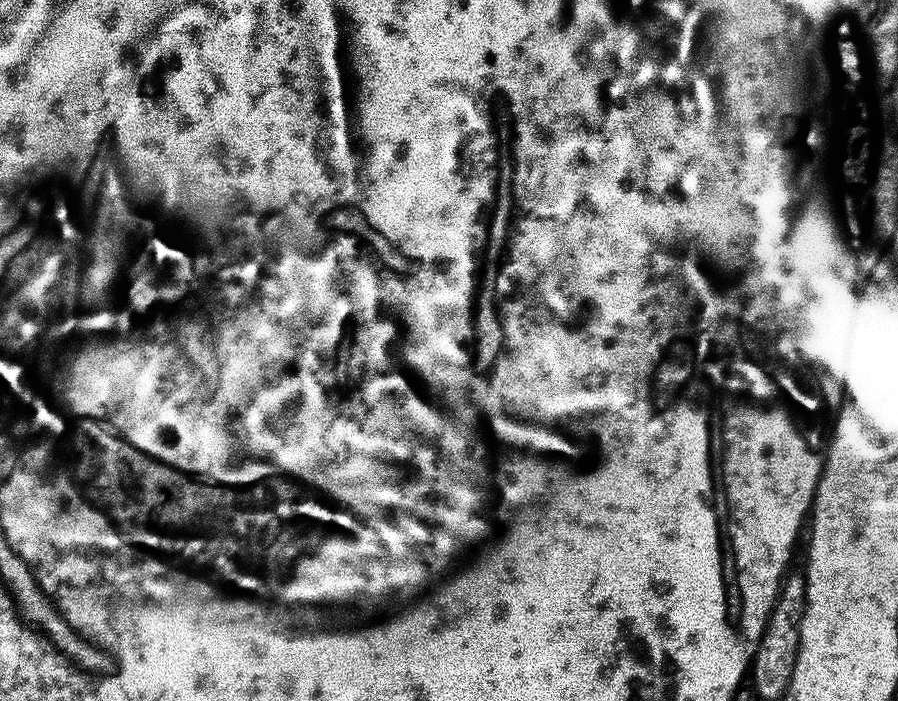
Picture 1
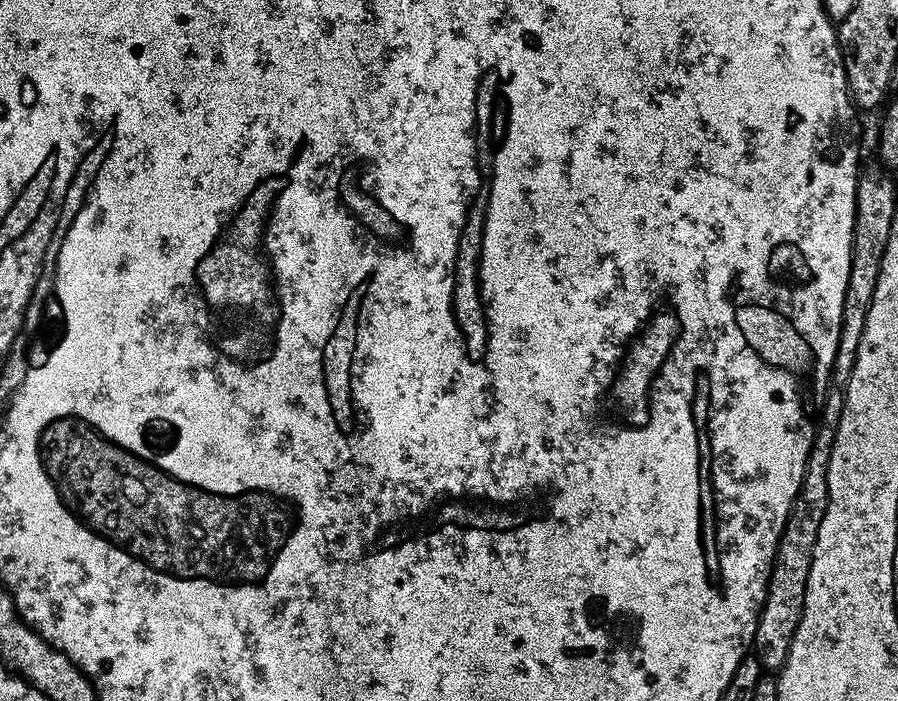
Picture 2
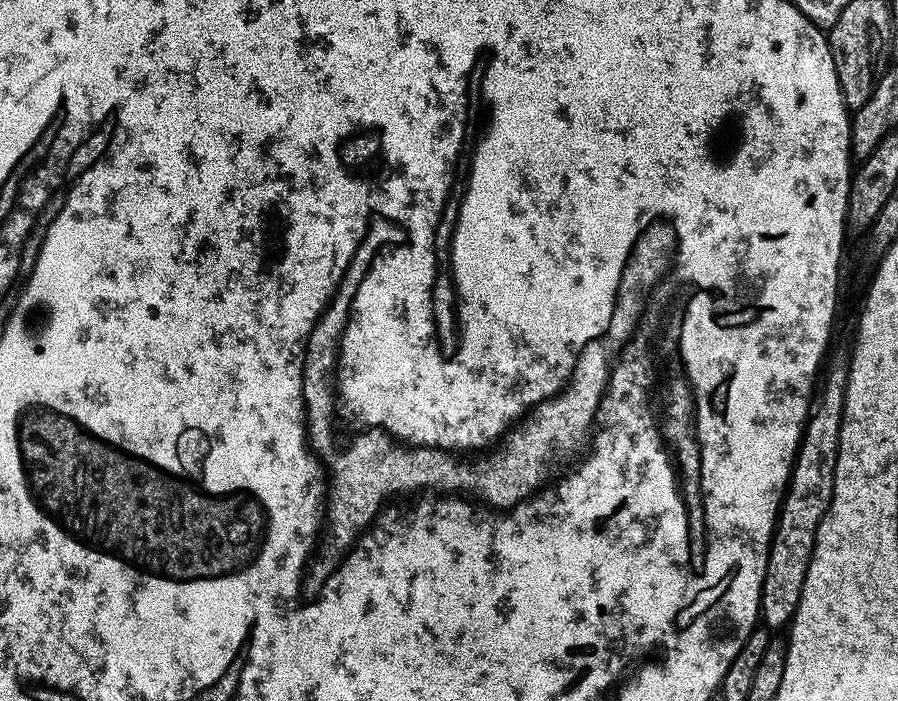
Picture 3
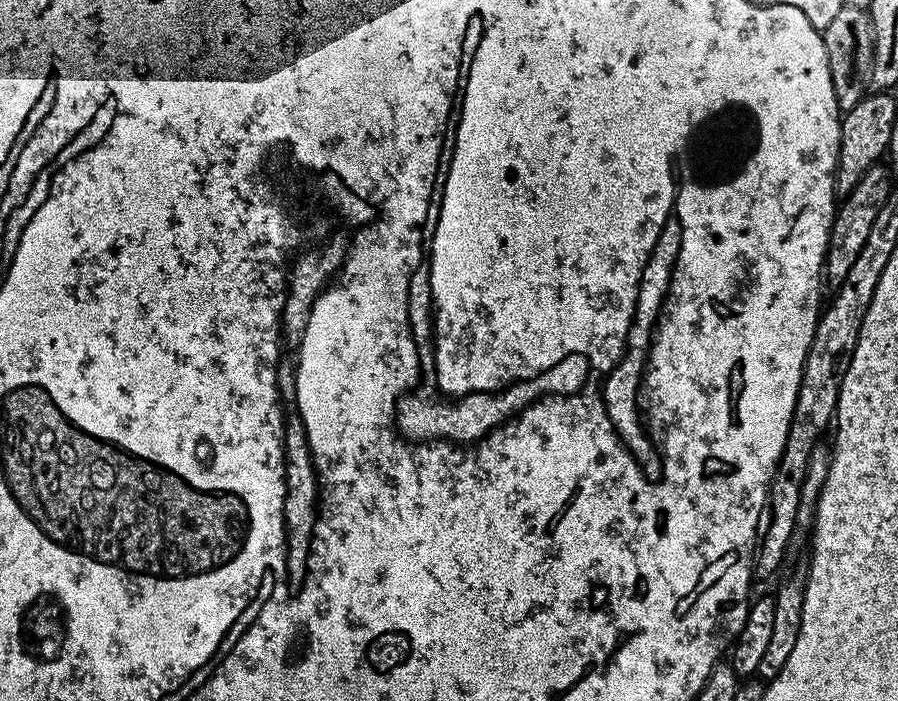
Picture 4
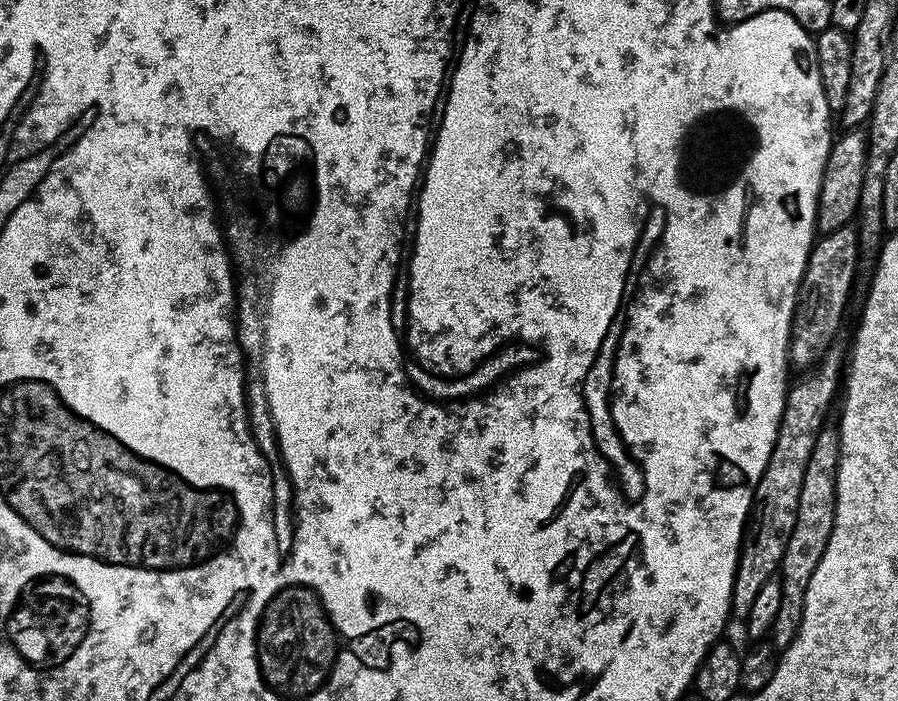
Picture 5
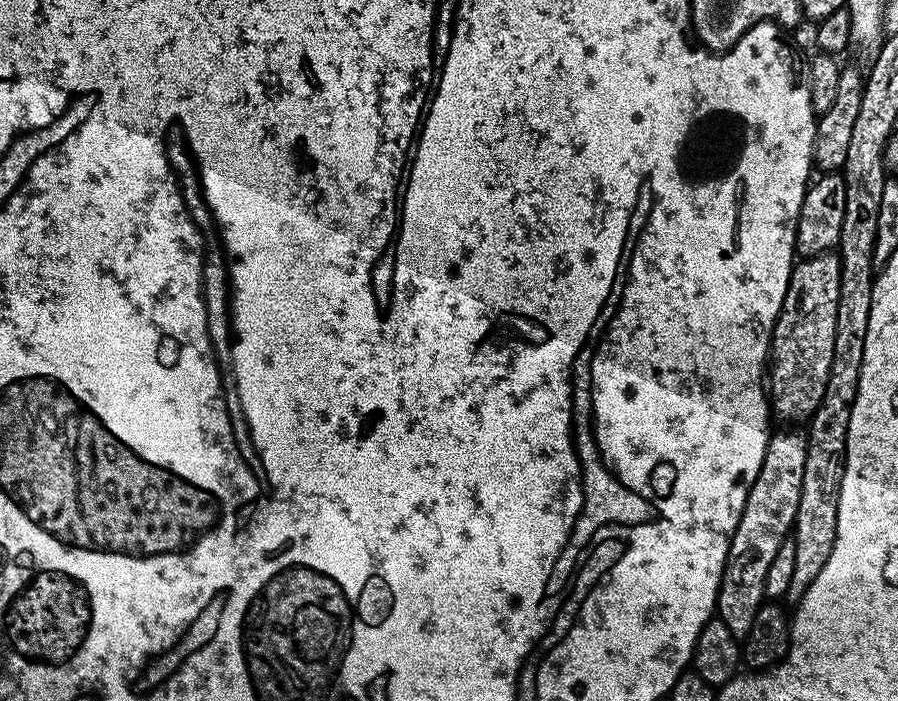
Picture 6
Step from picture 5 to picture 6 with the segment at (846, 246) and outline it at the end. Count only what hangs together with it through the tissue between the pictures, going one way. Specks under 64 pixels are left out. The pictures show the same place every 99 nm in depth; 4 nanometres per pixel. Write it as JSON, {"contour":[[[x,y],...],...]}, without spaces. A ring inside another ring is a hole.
{"contour":[[[835,251],[820,252],[816,256],[805,256],[797,259],[792,266],[790,282],[786,290],[786,298],[782,302],[782,310],[776,319],[776,325],[772,331],[772,342],[770,345],[770,359],[766,365],[766,388],[770,393],[770,412],[773,417],[785,420],[785,425],[796,426],[801,422],[812,419],[814,410],[818,410],[818,402],[822,402],[822,394],[826,394],[826,378],[830,374],[830,358],[834,358],[834,318],[838,318],[838,286],[842,286],[842,262]]]}

